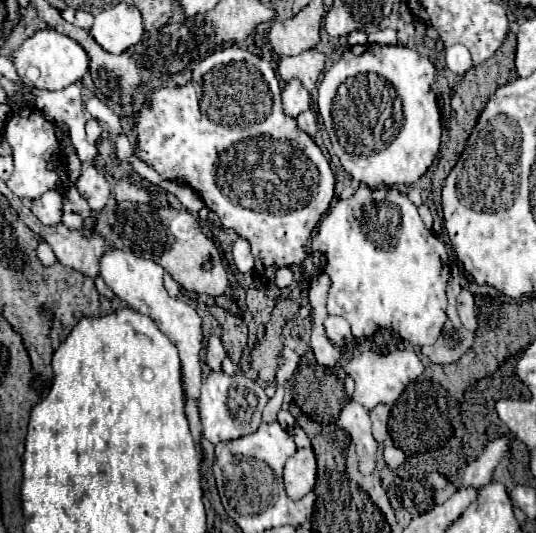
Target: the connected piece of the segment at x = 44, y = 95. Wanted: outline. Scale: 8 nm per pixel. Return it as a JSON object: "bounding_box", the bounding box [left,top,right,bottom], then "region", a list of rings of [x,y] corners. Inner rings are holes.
{"bounding_box":[25,85,97,161],"region":[[[69,85],[59,91],[45,91],[37,87],[25,87],[35,97],[35,107],[49,119],[51,123],[57,125],[67,125],[71,142],[79,159],[94,161],[97,155],[97,147],[91,145],[85,137],[85,111],[83,111],[83,99],[81,99],[81,89],[77,85]]]}

